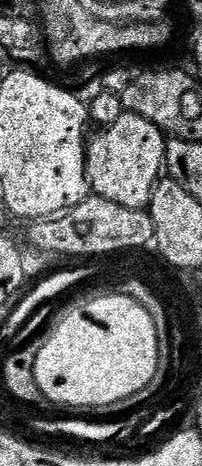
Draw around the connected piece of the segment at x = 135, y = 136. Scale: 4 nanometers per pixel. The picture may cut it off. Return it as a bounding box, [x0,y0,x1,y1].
[84,112,166,210]

